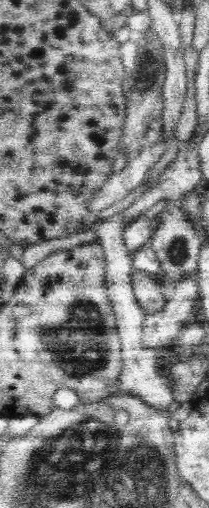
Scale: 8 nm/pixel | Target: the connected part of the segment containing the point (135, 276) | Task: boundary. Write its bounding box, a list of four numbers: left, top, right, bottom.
[130,270,168,315]

